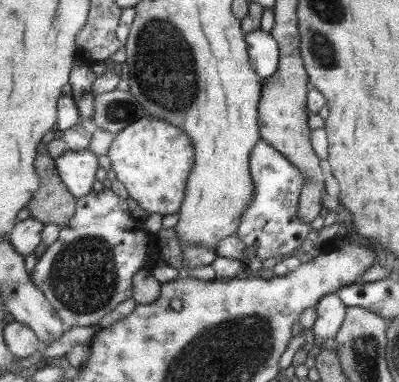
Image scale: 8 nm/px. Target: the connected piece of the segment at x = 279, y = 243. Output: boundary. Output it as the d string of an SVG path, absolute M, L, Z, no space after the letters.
M260 139L254 149L250 151L250 176L254 182L254 197L242 213L235 235L246 247L251 245L255 249L254 257L258 257L261 261L275 257L284 258L301 245L310 230L309 224L303 223L297 214L299 194L305 183L304 175L282 152L278 152L270 144Z

